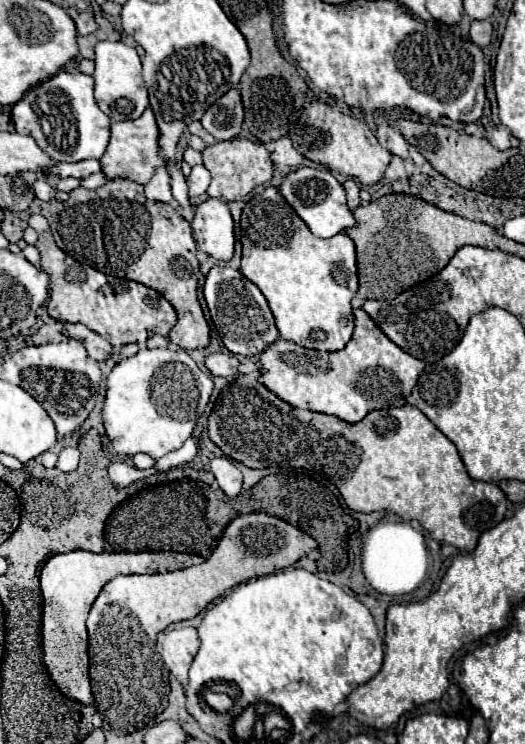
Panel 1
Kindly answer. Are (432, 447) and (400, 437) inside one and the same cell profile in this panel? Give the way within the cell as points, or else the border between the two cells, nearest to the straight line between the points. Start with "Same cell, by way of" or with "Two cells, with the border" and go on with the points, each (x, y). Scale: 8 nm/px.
Same cell, by way of (416, 438)

